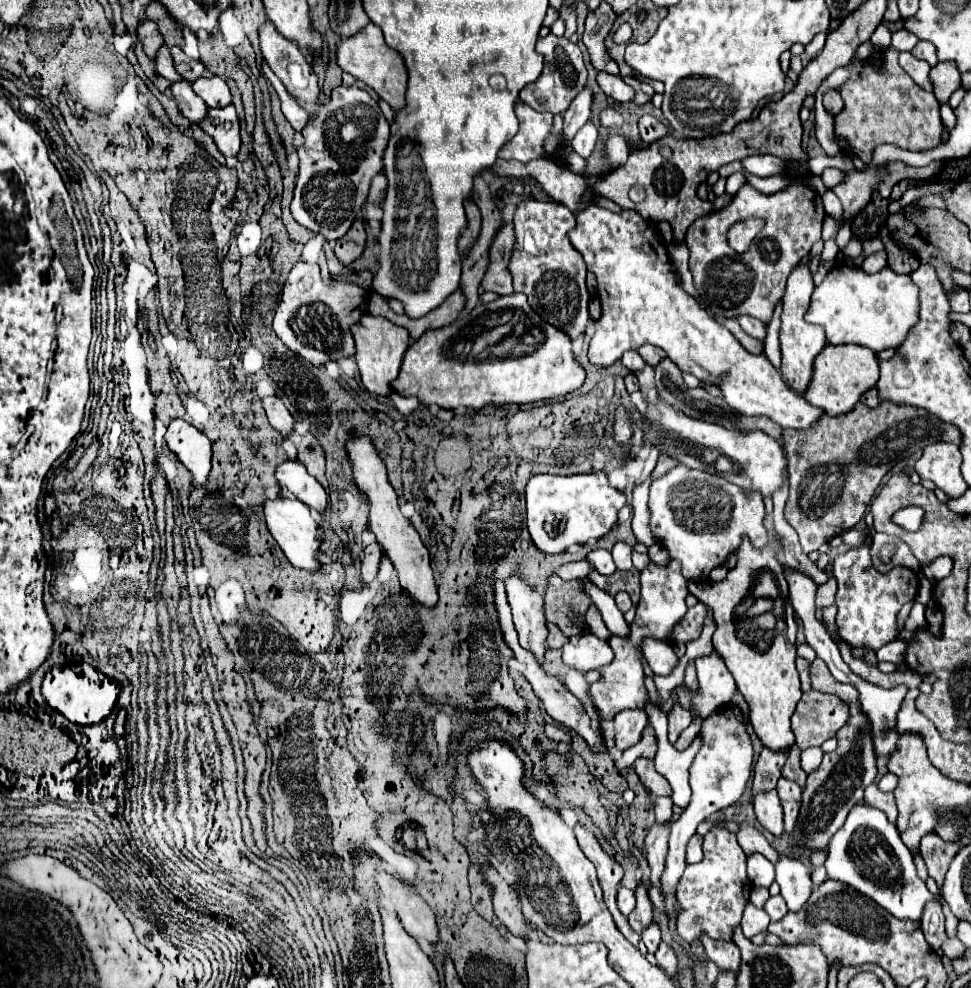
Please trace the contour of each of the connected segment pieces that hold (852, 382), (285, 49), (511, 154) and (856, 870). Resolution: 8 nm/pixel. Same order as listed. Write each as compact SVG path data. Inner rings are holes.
M826 345L814 361L814 377L804 397L828 415L842 415L848 413L860 397L878 383L878 377L880 361L872 349L862 345Z
M266 21L260 25L258 29L258 35L260 35L260 51L266 59L266 63L270 65L270 69L282 79L282 83L286 85L288 93L294 95L294 99L300 99L304 101L304 109L314 117L316 115L316 103L318 103L318 77L314 75L312 71L312 65L302 57L302 53L298 51L298 45L292 43L290 39L284 39L278 29L274 29L274 23L272 21Z
M516 103L516 117L520 121L518 133L500 149L502 159L516 159L528 163L538 157L546 157L542 151L542 143L552 131L552 115L540 113L528 107L526 103Z
M854 805L846 823L836 831L828 845L826 857L828 879L842 881L858 893L870 897L888 913L898 919L920 919L924 905L930 901L930 891L916 875L916 865L908 847L902 843L894 823L882 811L874 811L868 805Z

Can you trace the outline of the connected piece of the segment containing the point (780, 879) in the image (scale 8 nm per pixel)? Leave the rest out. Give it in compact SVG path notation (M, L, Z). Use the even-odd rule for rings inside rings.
M780 853L780 859L776 863L776 883L780 885L780 895L784 897L788 909L792 913L802 911L812 893L808 865L796 855Z

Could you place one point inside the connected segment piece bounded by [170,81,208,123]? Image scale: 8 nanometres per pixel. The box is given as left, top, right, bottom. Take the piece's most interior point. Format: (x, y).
(191, 106)

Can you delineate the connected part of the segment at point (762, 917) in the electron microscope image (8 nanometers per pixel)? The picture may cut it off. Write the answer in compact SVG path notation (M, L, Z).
M748 903L746 909L744 909L744 915L742 915L742 923L740 923L742 933L748 939L752 939L760 931L764 931L768 925L770 925L770 919L768 919L766 911L764 909L756 909L752 903Z

